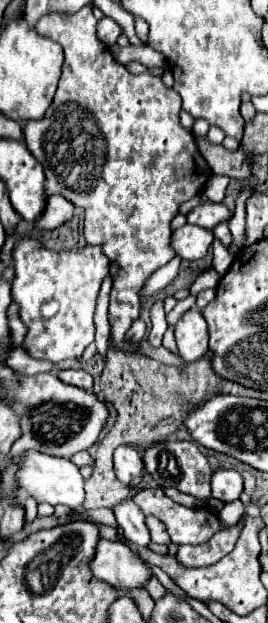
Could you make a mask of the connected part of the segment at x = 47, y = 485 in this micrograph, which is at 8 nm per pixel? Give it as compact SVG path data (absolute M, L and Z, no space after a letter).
M25 452L23 460L21 460L19 488L23 488L27 494L35 496L37 502L49 502L53 506L65 504L71 510L77 510L83 506L83 500L85 500L83 484L85 484L85 480L83 480L79 468L67 458L49 456L49 454L41 454L41 452Z

